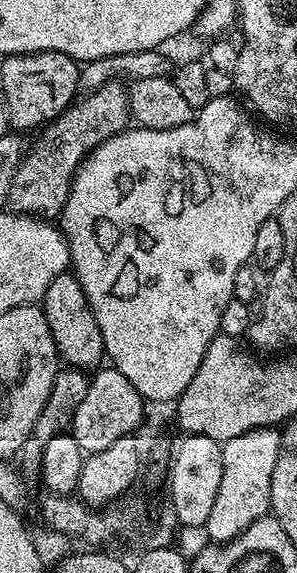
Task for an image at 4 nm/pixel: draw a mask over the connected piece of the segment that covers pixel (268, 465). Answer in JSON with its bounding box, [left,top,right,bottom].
[203,427,281,541]

